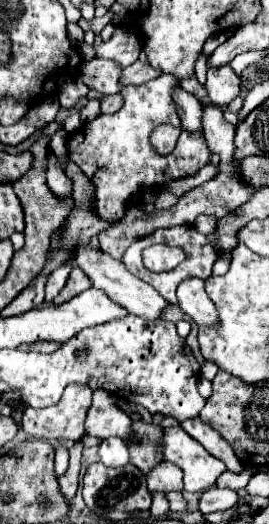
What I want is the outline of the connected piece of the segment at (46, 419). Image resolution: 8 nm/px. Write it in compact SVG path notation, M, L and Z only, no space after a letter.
M69 384L63 398L53 408L27 408L23 414L23 430L29 438L61 440L69 438L77 442L83 438L83 422L87 408L91 406L91 388L83 384Z

